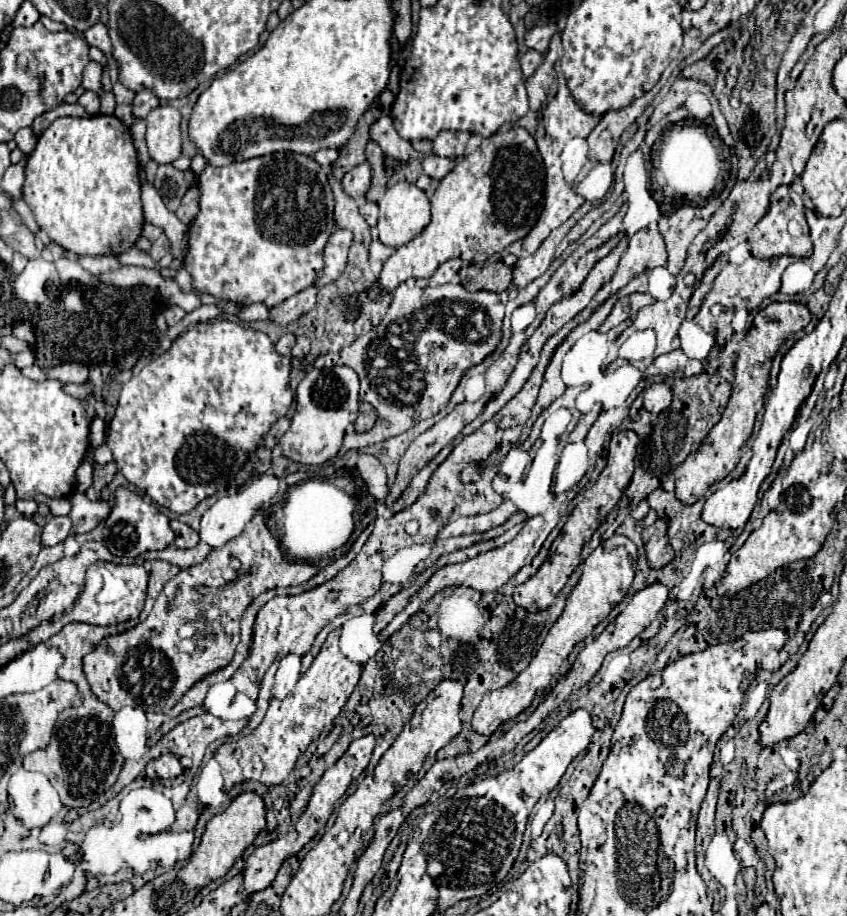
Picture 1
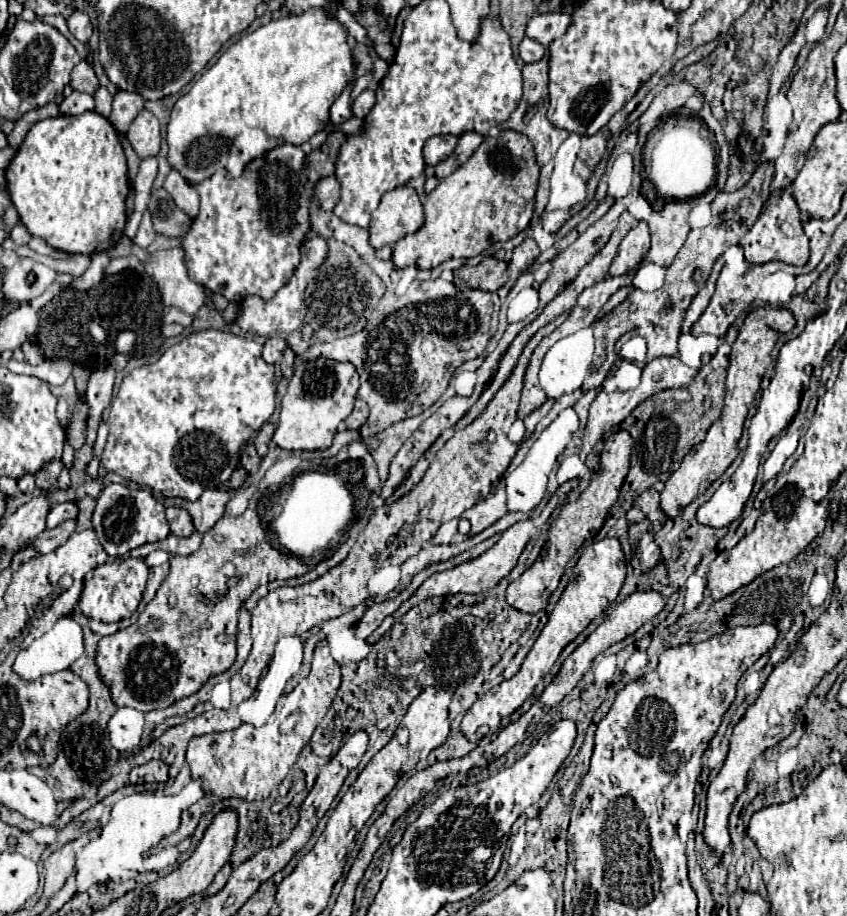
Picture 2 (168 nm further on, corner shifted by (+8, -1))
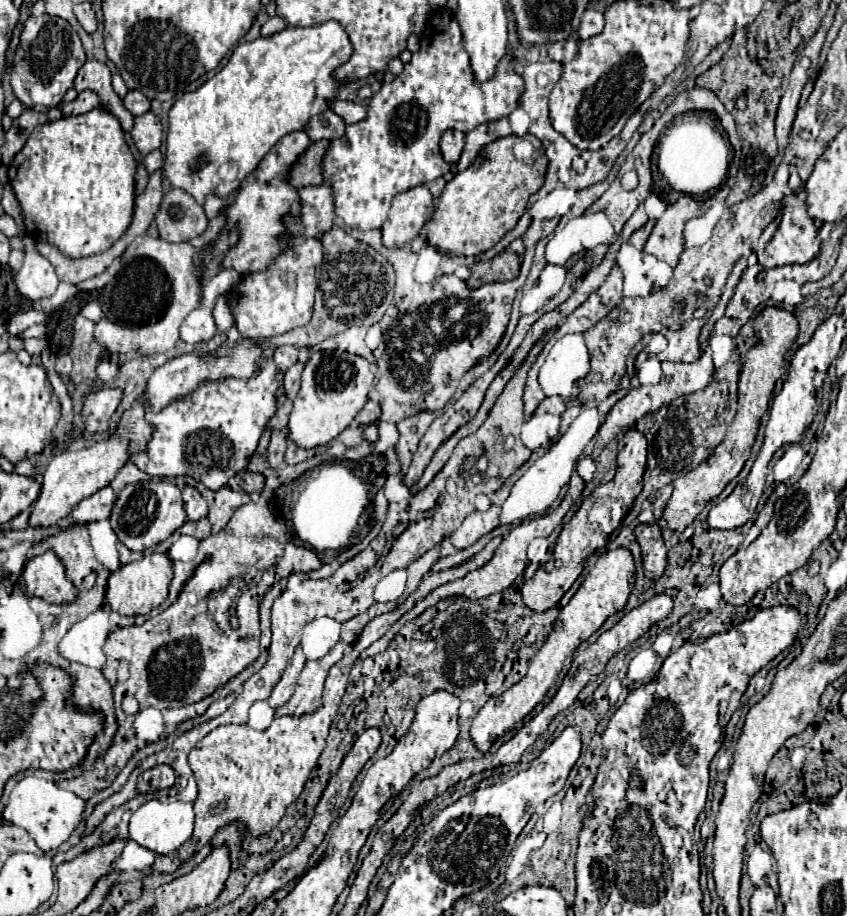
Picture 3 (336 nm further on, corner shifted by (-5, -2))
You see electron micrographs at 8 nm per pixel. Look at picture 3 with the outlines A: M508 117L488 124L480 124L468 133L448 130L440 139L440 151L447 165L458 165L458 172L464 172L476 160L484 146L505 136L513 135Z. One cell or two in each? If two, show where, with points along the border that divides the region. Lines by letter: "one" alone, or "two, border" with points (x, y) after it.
A: two, border (466, 133), (463, 149), (457, 162)

